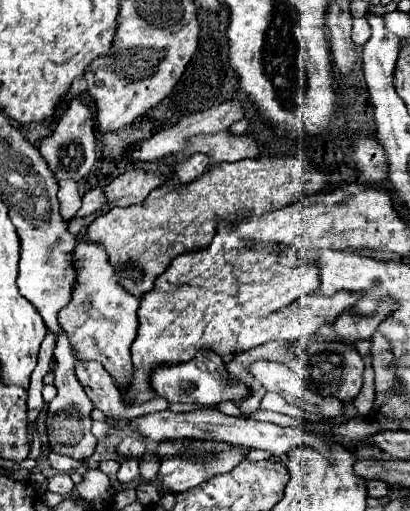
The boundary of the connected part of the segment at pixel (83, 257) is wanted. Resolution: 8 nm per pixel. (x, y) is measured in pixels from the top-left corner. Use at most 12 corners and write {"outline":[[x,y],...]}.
{"outline":[[99,244],[73,250],[79,286],[59,314],[81,360],[123,394],[139,298]]}

